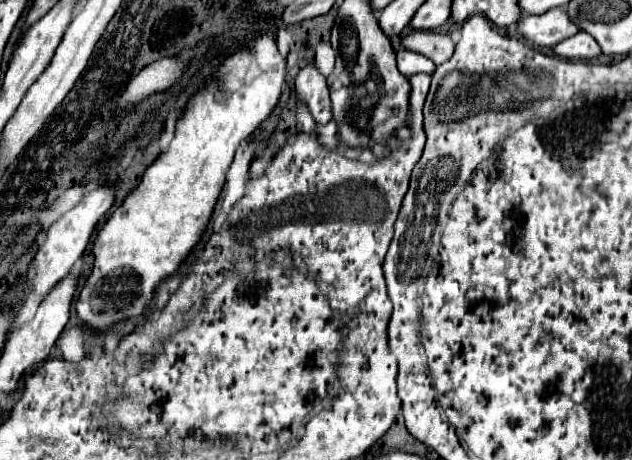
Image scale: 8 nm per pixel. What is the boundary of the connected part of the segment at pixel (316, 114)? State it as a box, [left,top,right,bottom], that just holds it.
[295,64,331,124]

